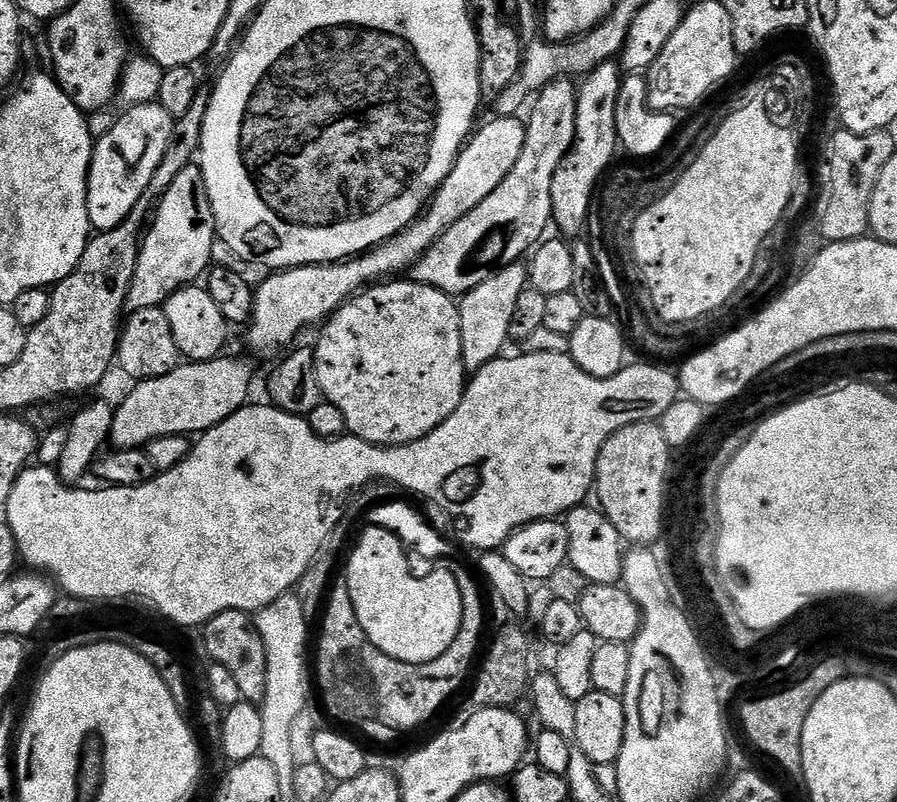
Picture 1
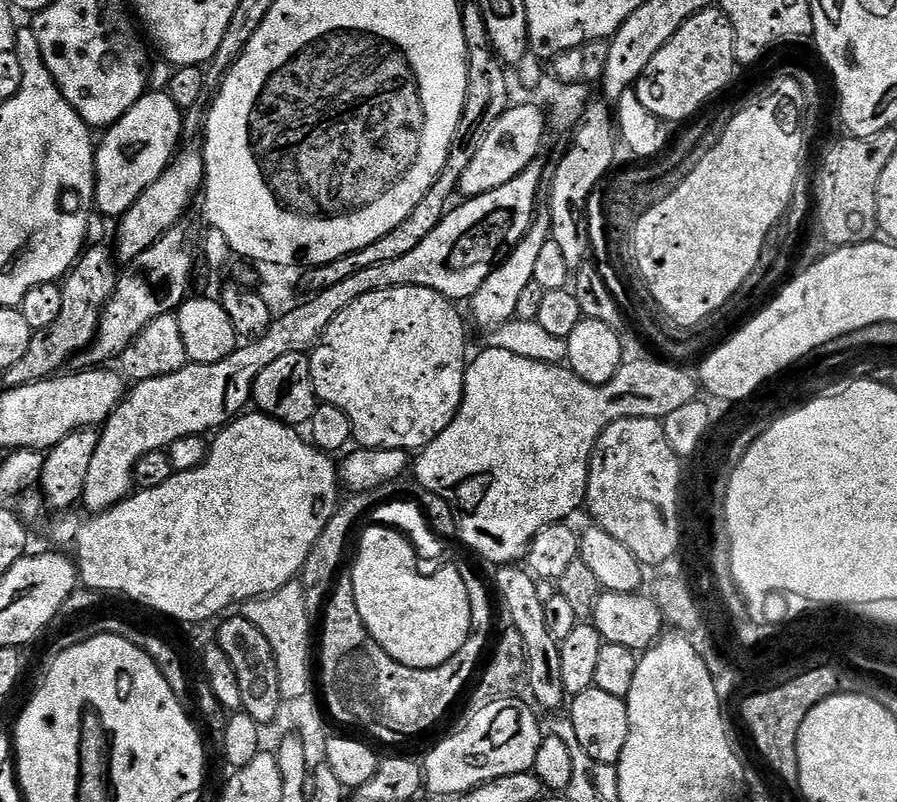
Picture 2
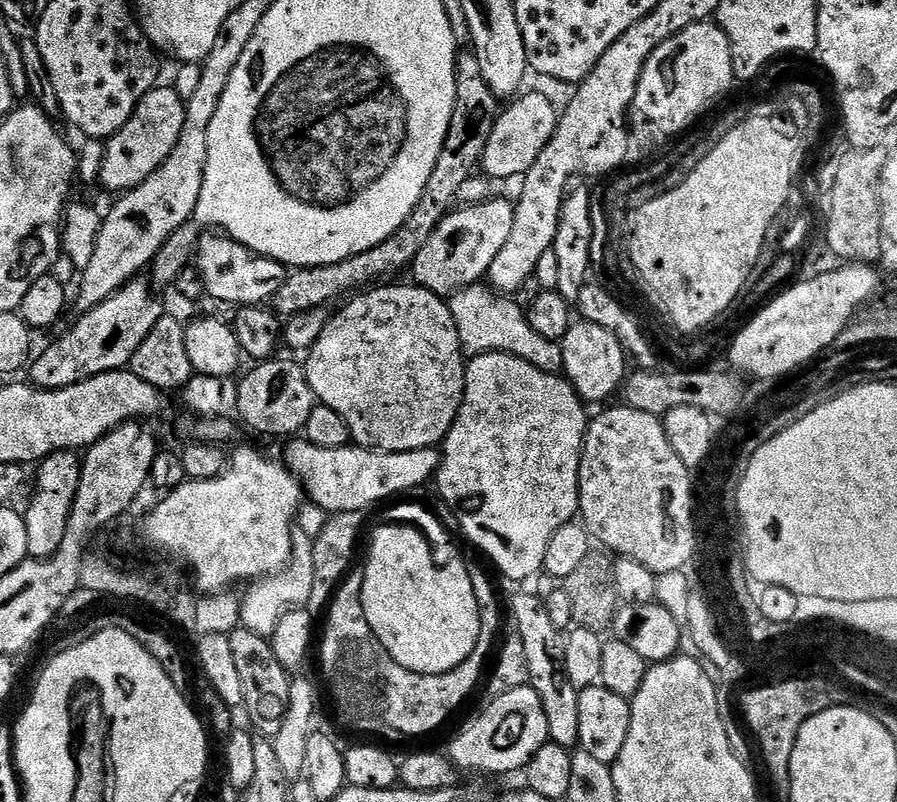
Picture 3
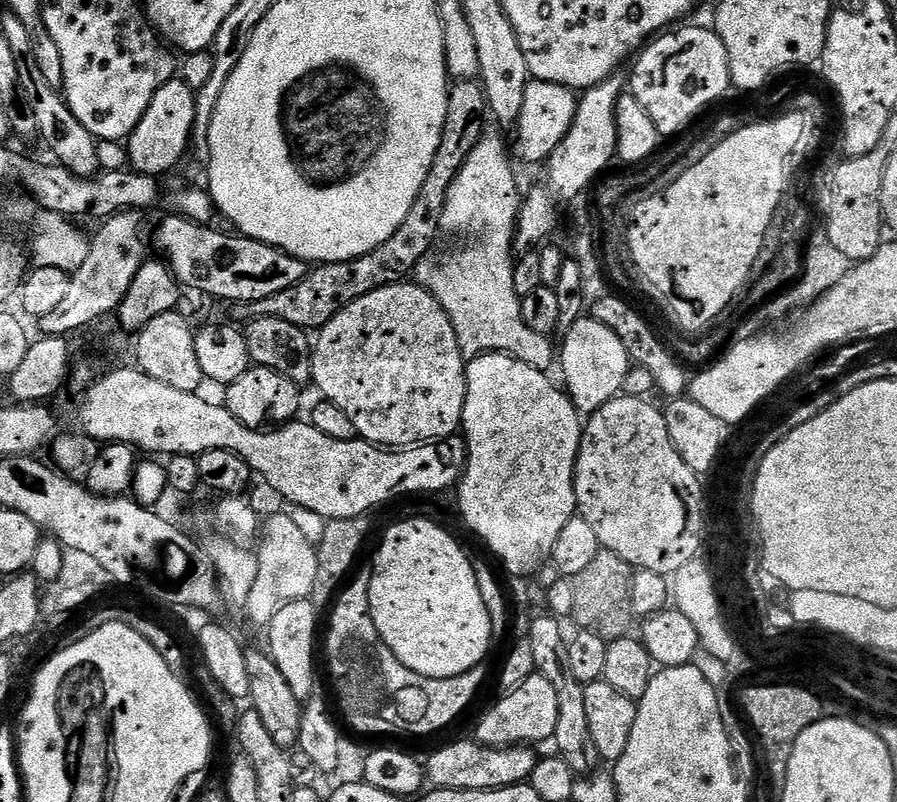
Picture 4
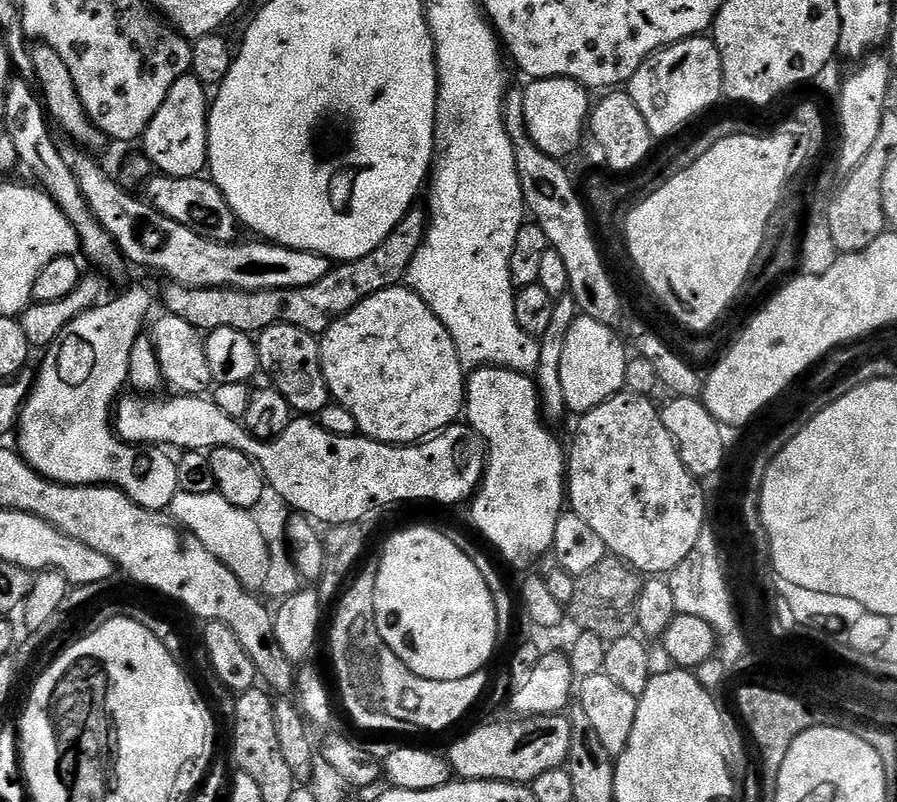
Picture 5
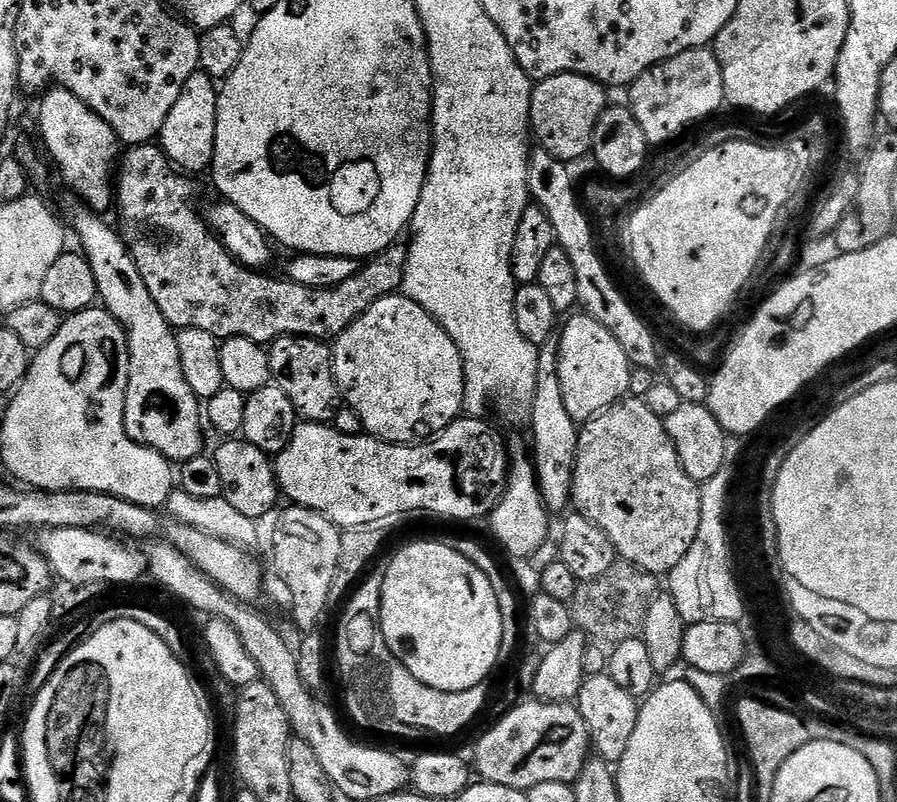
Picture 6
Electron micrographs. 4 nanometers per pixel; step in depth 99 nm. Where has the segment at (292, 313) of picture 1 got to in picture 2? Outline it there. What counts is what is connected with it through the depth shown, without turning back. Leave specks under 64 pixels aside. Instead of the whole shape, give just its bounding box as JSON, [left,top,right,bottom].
[459,105,546,198]

